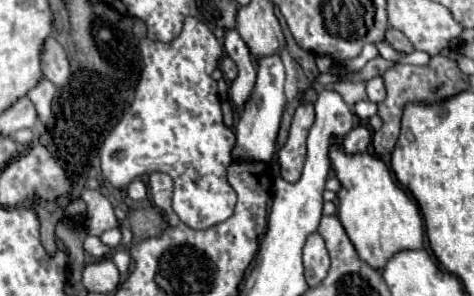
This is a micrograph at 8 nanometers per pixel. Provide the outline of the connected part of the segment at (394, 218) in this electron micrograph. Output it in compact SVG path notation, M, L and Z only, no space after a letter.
M343 143L329 149L331 167L341 183L339 221L343 223L359 257L375 269L381 269L389 257L401 249L419 249L423 245L423 217L409 193L399 187L393 173L375 153L347 153Z

